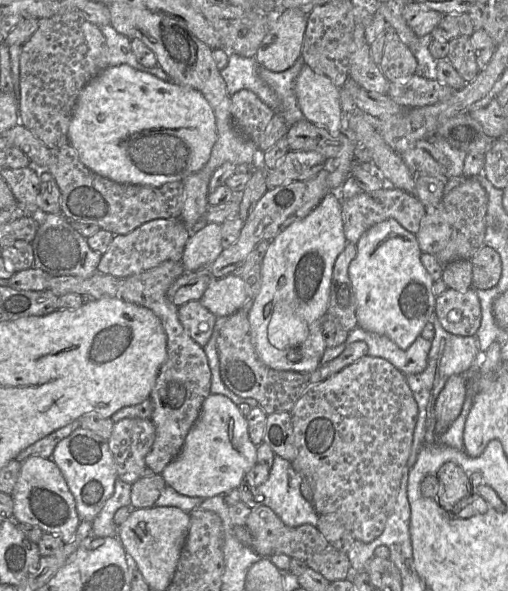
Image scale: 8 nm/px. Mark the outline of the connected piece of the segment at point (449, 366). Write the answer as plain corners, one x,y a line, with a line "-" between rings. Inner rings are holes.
435,313
431,316
430,321
434,325
435,336
431,341
432,345
428,355
427,367
419,374
406,375
407,383
418,405
418,417
414,430
413,443
407,462
415,462
417,460
417,456
425,443
434,443
437,441
437,437
435,436
437,421
435,403
437,397
451,376
457,374
465,375
473,367
480,353
476,335
457,336
447,332

